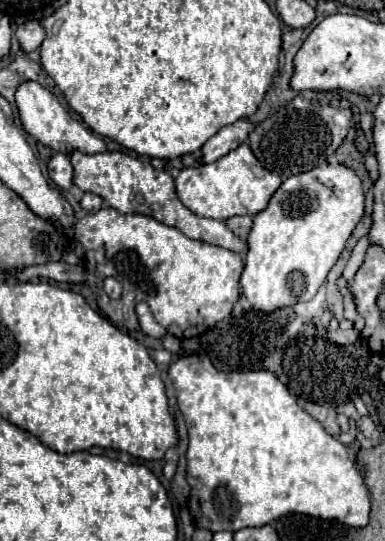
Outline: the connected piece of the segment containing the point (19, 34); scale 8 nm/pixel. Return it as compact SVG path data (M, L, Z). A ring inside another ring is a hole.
M38 21L22 23L16 29L16 39L18 39L22 51L30 53L30 51L34 51L34 49L38 49L42 45L42 41L44 41L44 29L42 29L42 25Z

